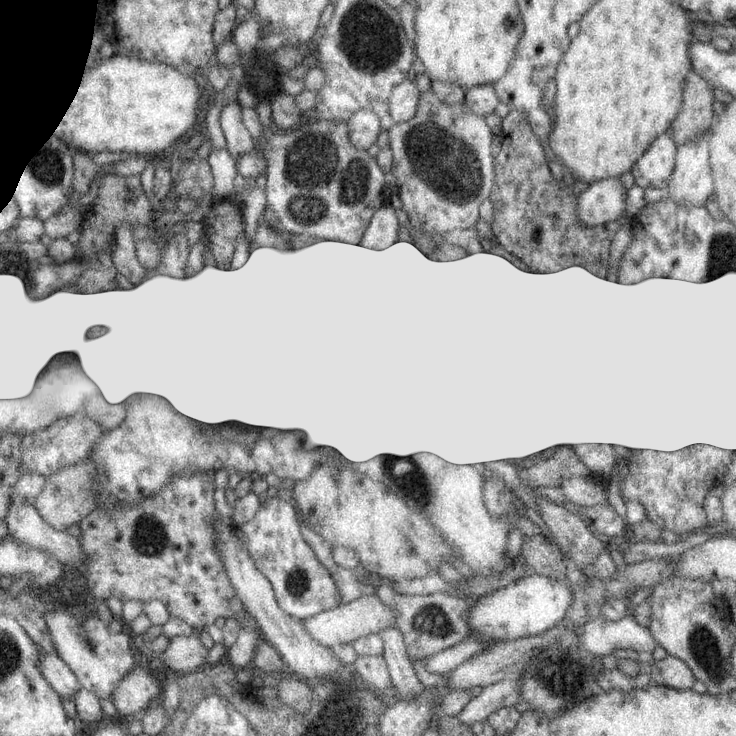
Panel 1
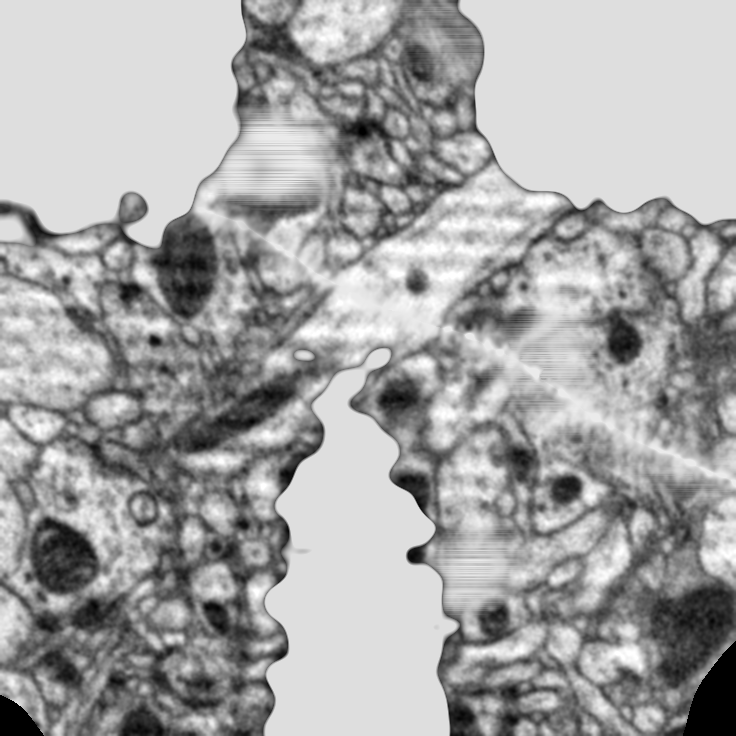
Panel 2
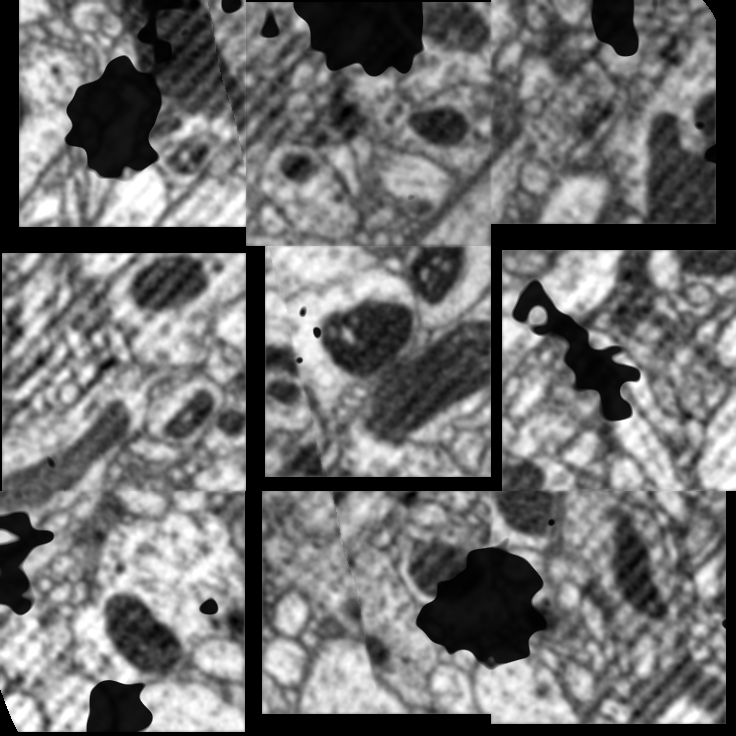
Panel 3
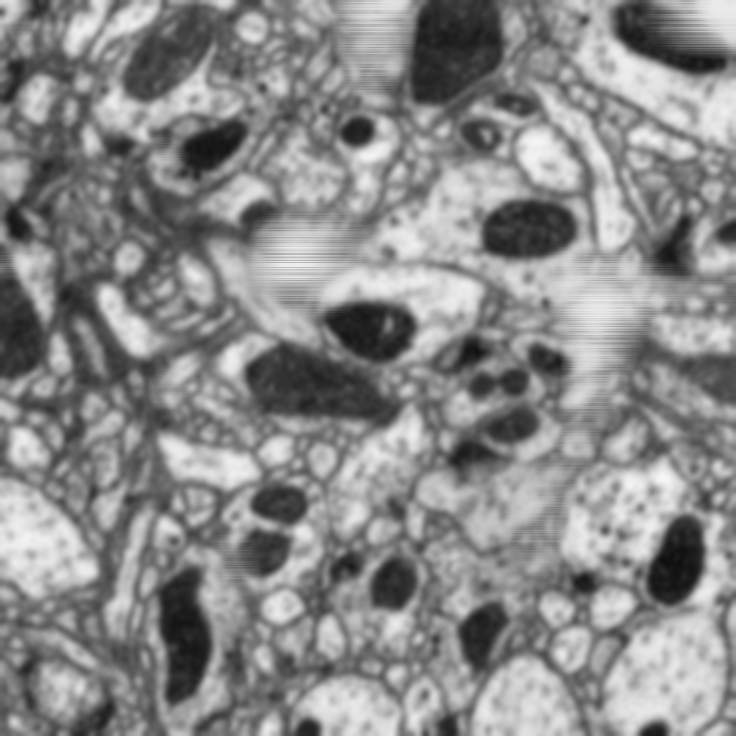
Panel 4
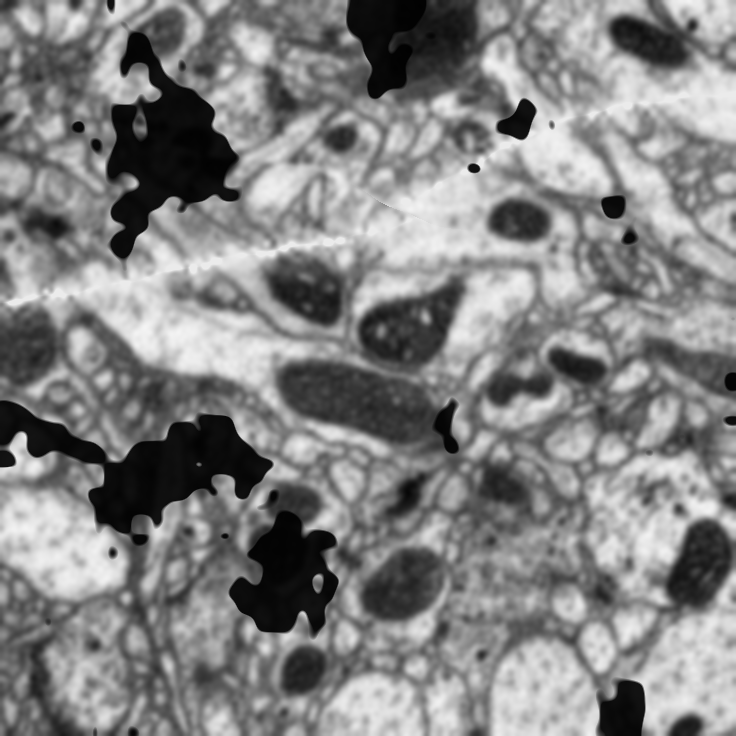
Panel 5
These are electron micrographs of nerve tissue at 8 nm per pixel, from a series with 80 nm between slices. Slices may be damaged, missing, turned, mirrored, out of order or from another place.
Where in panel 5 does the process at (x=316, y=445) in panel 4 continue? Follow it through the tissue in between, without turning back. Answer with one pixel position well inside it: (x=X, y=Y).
(x=350, y=479)

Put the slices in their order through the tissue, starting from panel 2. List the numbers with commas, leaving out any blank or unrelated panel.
2, 1, 5, 3, 4

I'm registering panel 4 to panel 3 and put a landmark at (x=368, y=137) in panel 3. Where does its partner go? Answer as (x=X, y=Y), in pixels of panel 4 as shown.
(x=284, y=133)

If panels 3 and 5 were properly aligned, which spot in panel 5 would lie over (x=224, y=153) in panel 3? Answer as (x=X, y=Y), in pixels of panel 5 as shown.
(x=430, y=143)

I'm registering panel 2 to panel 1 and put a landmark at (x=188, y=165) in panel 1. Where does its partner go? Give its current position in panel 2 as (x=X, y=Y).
(x=354, y=84)

